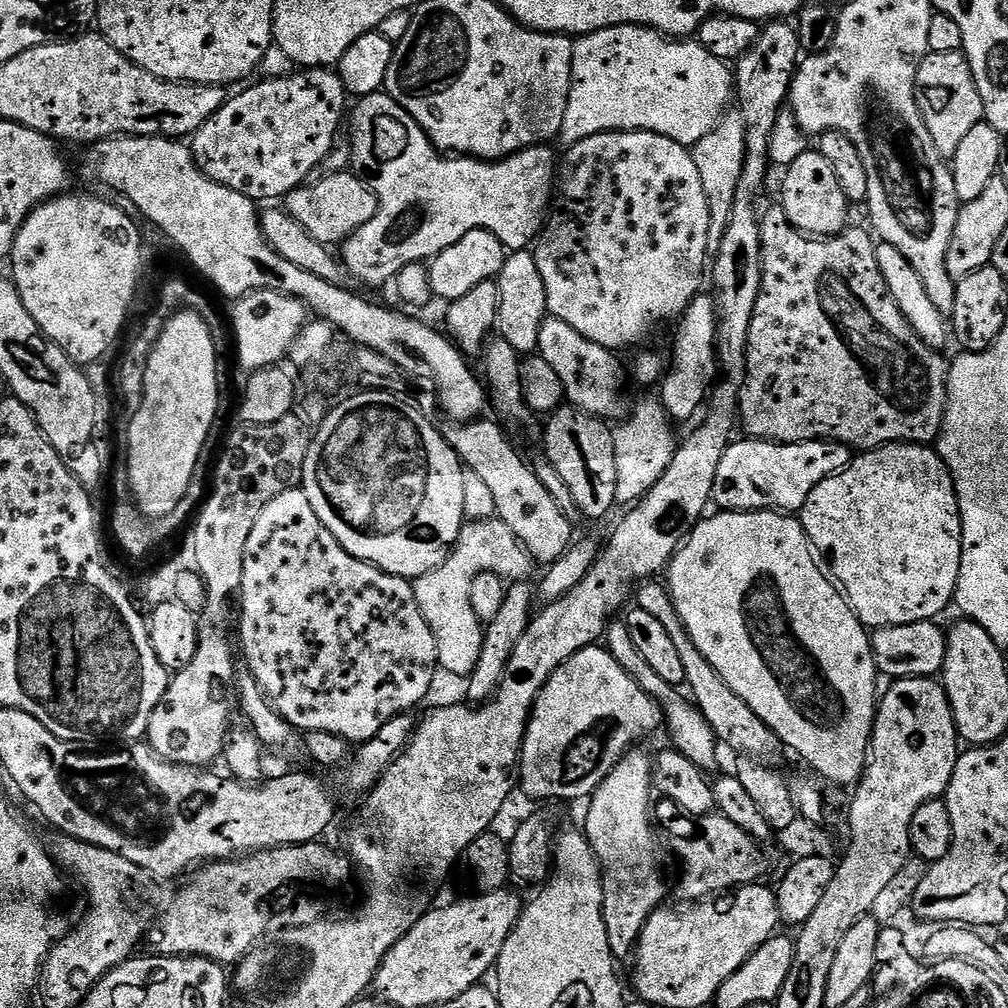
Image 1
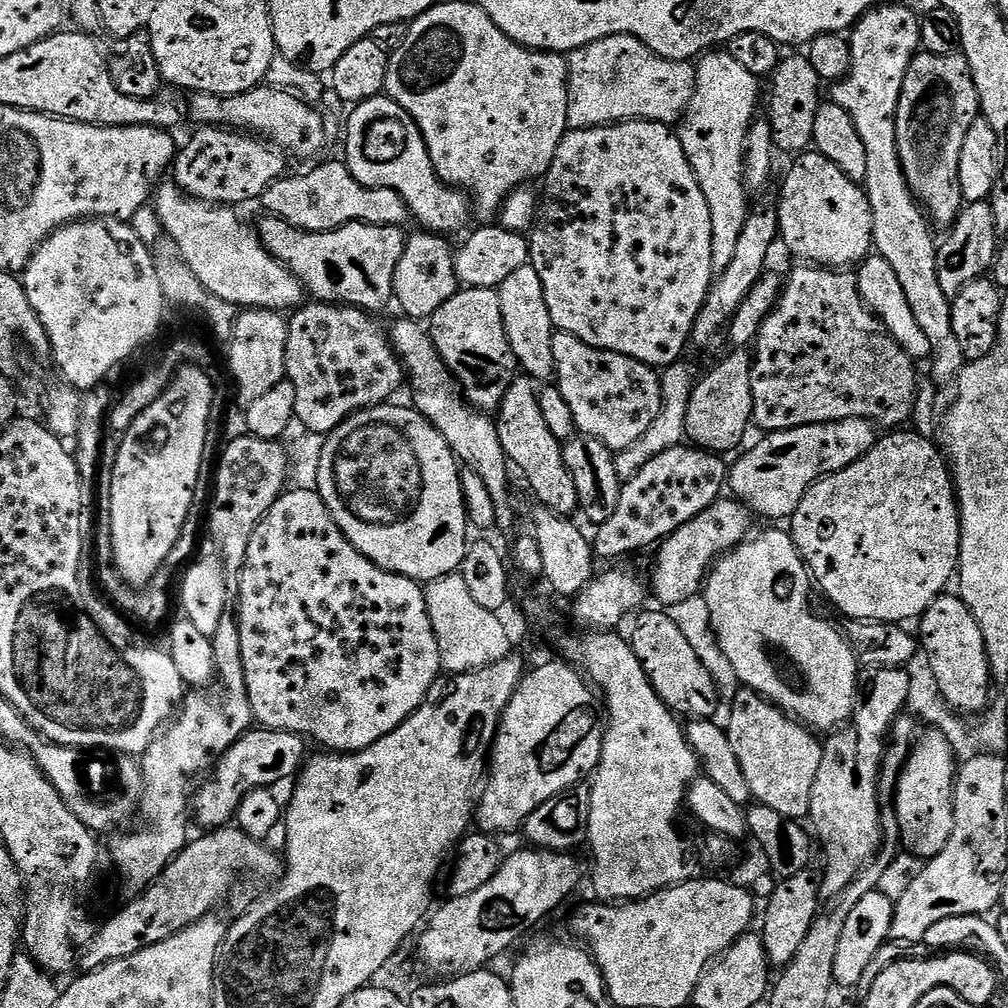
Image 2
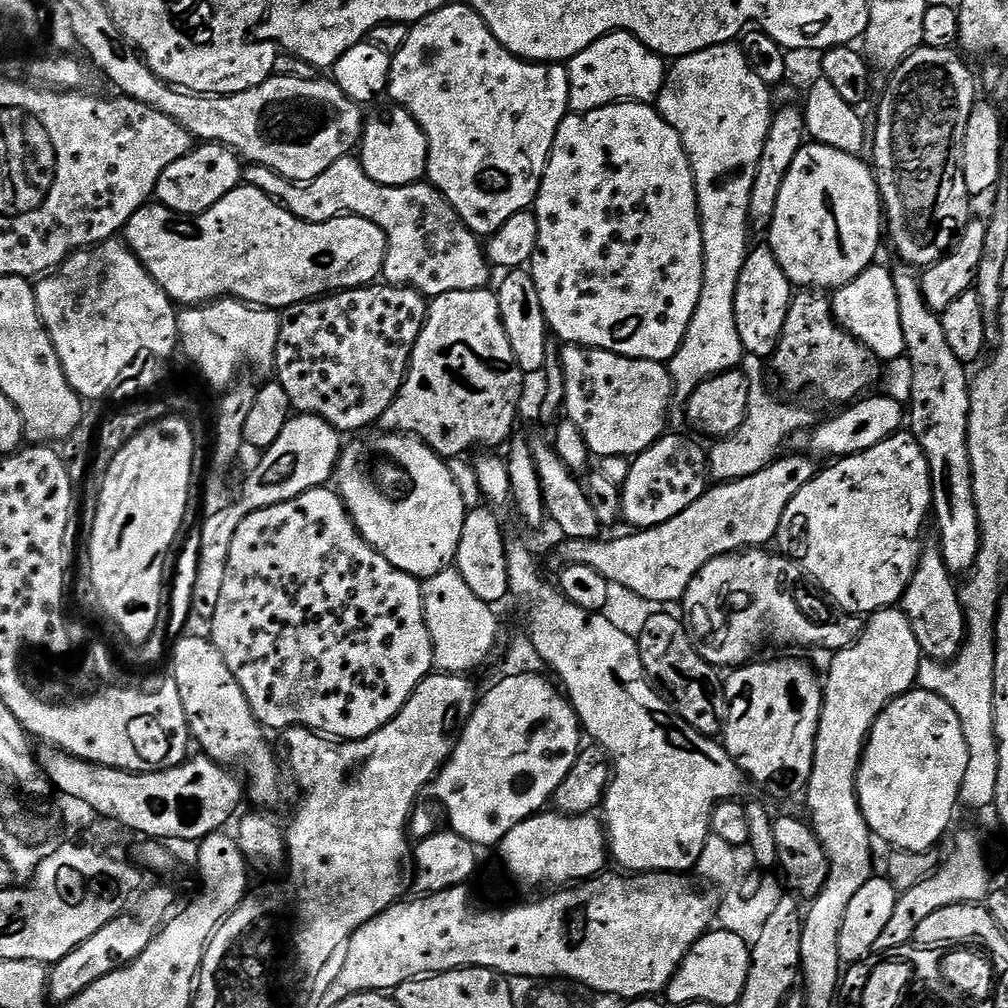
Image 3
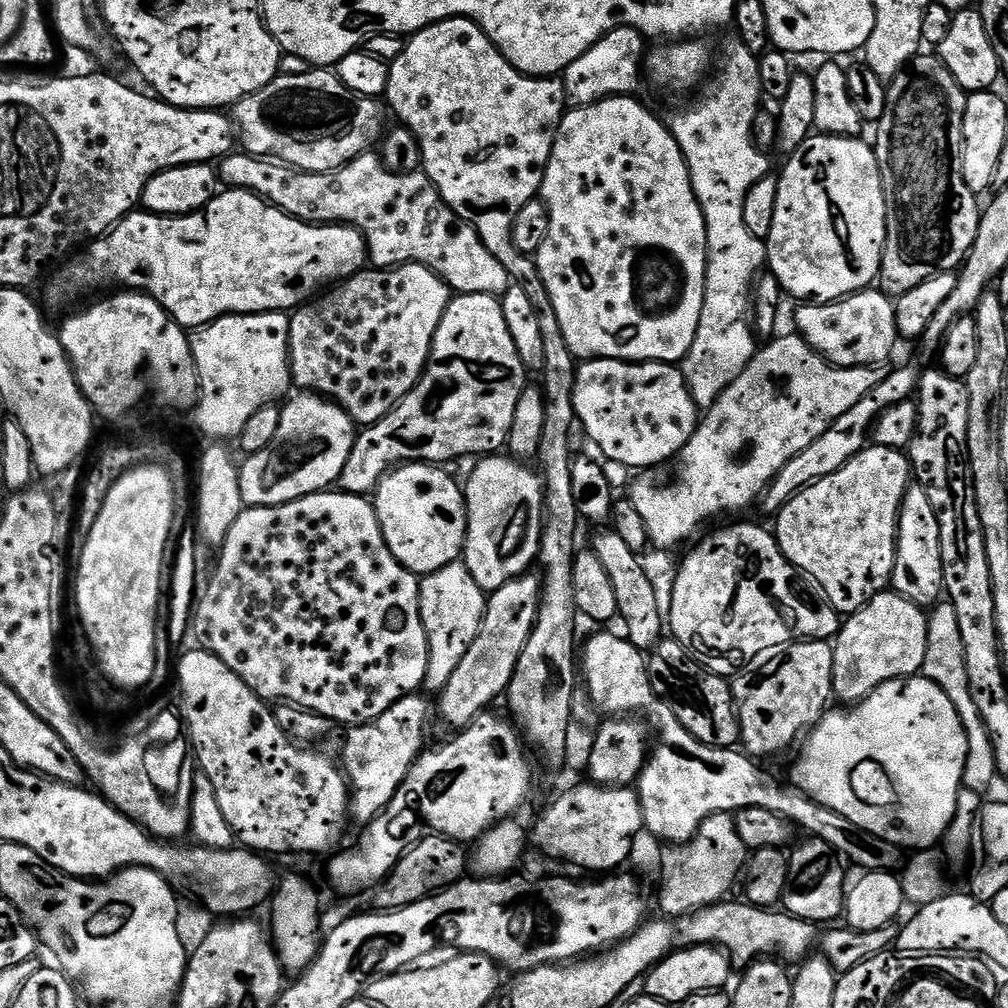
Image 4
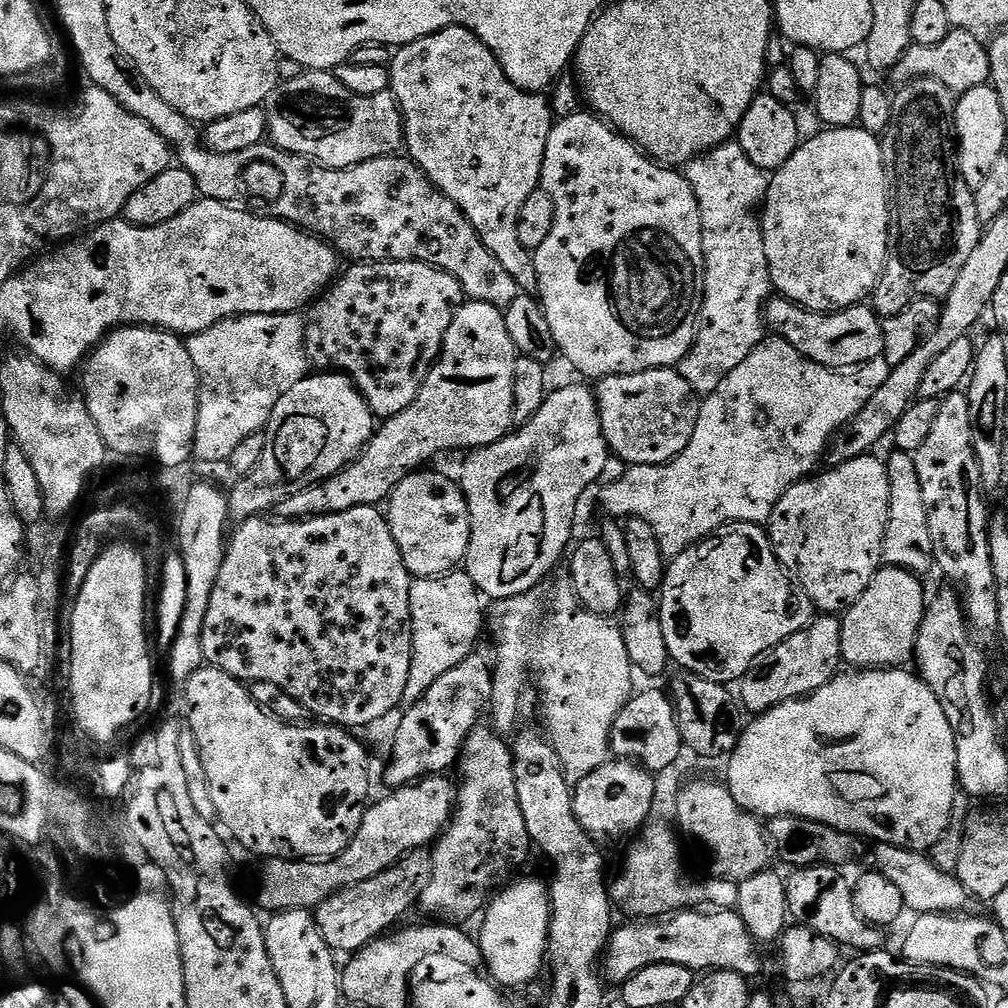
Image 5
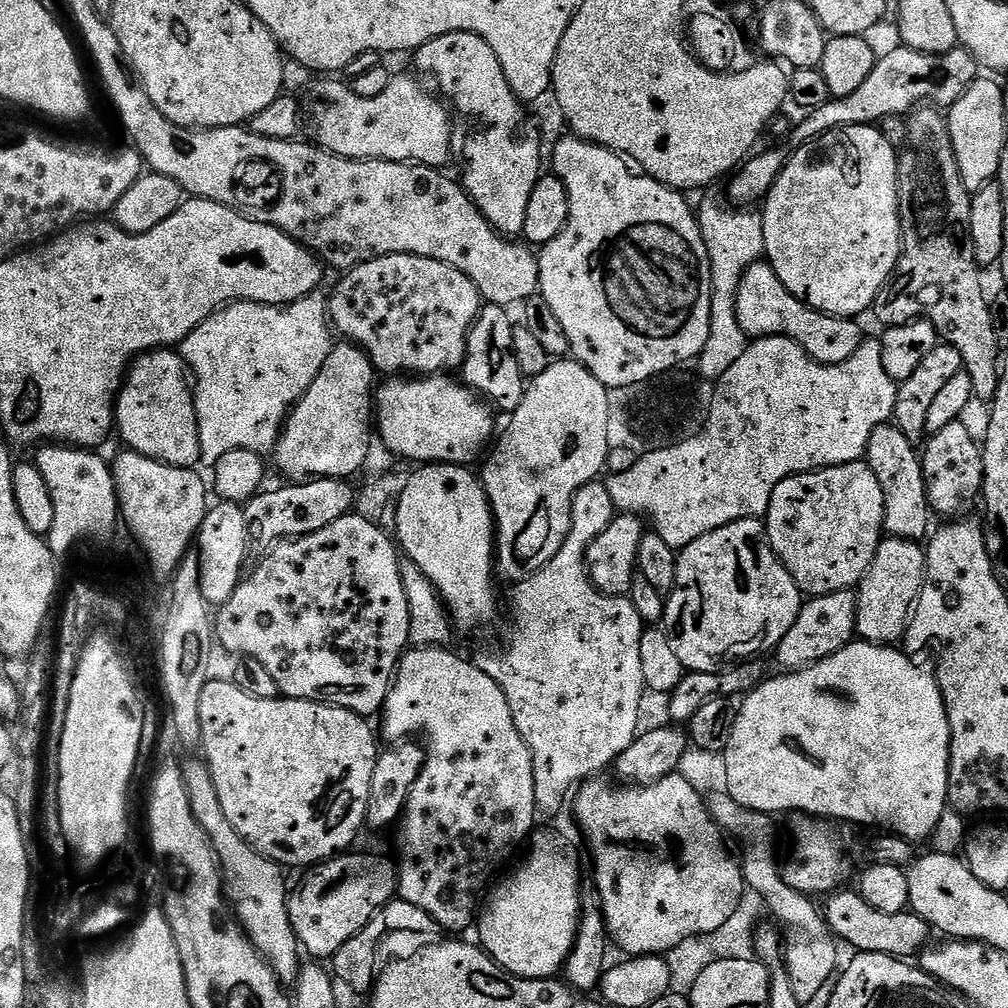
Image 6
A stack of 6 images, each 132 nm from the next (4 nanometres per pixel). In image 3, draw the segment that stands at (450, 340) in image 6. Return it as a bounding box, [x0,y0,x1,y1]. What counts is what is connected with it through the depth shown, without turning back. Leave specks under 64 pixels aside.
[274,282,428,434]

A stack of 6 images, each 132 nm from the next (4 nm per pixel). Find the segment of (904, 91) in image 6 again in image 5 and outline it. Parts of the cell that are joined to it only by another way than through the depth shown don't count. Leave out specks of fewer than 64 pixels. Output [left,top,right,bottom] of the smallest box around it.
[890,28,990,94]

